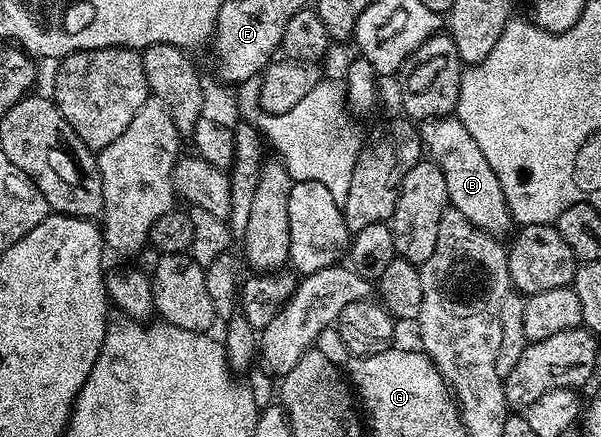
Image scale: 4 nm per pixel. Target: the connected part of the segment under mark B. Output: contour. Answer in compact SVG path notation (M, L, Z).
M457 116L428 118L422 123L421 137L426 157L437 168L441 168L445 176L450 209L461 212L471 224L481 228L481 232L500 240L506 239L512 233L513 223L505 192L501 192L497 174L493 172L493 168L489 168L485 152L481 152L481 148L477 148L477 140L469 136L469 128L465 128L465 124L461 124Z

